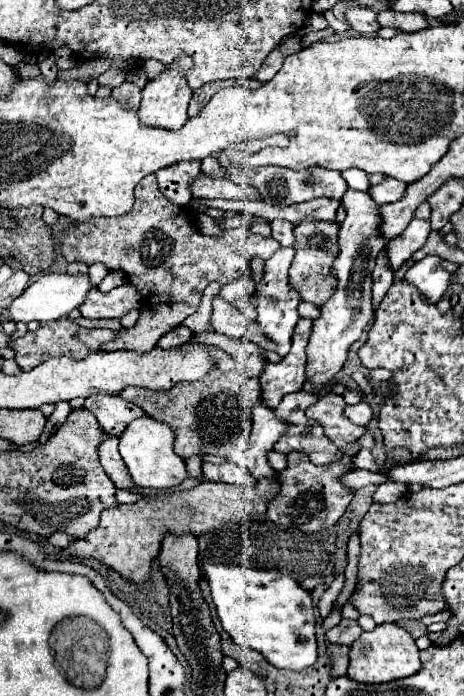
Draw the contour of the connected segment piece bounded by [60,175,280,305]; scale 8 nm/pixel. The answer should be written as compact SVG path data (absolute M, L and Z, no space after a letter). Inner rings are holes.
M146 175L138 185L136 185L136 203L134 207L122 215L122 217L94 217L86 219L82 223L70 223L70 227L64 231L60 251L66 261L84 261L84 263L94 263L100 261L104 263L110 271L112 269L122 269L128 277L128 281L138 289L138 293L148 301L148 303L190 303L198 305L202 291L206 289L208 283L220 281L222 285L248 275L250 273L250 261L254 257L268 259L274 255L274 251L280 249L276 239L266 239L250 229L232 229L224 231L220 237L206 237L198 231L198 225L194 225L192 213L184 207L178 207L166 199L156 183L156 175Z

